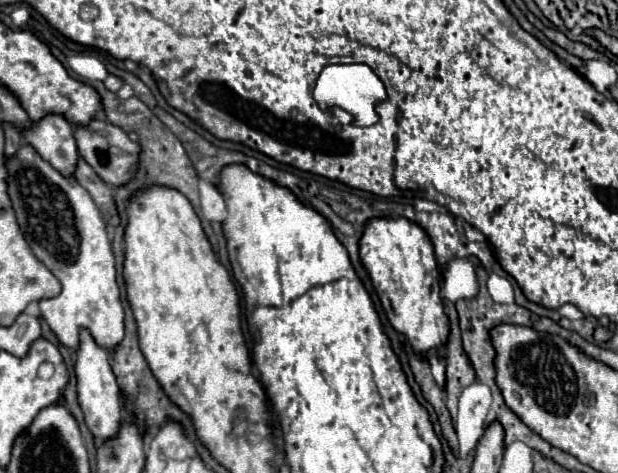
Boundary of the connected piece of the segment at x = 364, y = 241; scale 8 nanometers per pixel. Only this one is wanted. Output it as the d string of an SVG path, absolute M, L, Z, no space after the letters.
M405 216L369 220L361 236L359 256L391 326L409 340L411 348L417 354L443 348L449 336L449 320L441 302L439 268L433 244L425 230L419 224L413 224L413 220L405 220Z

